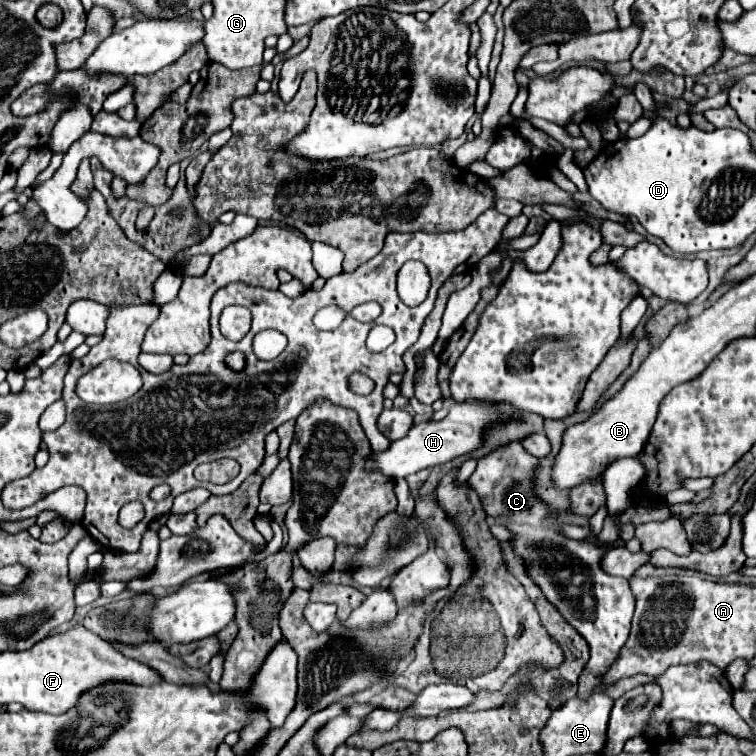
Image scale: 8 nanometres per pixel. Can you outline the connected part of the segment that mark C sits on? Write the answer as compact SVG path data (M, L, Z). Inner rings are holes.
M521 444L497 450L479 460L475 472L467 480L467 486L481 498L483 510L497 524L505 526L511 534L511 546L525 560L529 578L539 586L545 598L561 612L561 616L587 640L591 658L579 678L579 698L589 698L593 688L601 684L601 676L619 658L619 650L625 646L631 618L635 610L635 596L625 578L609 576L601 568L605 546L597 546L587 540L571 540L561 532L557 514L553 508L539 500L533 476L539 468L539 460Z

